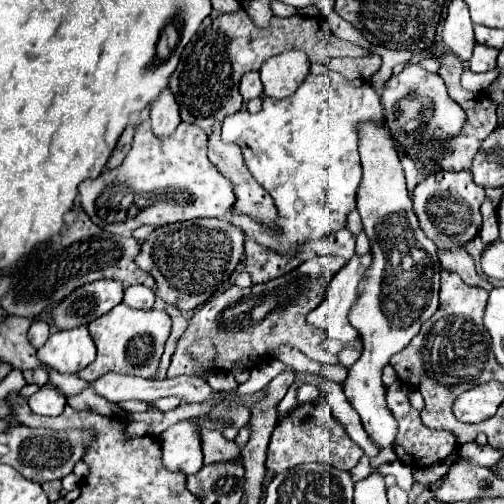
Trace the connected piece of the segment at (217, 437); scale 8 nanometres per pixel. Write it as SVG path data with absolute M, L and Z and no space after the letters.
M200 428L200 440L202 440L204 464L214 464L220 460L234 460L236 456L240 456L240 448L234 442L226 440L222 432Z

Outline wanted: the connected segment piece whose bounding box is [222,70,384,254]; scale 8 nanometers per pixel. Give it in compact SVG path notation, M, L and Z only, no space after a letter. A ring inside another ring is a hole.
M328 70L326 74L310 74L302 84L300 88L288 96L288 98L282 98L282 100L276 100L276 98L264 98L264 106L258 114L250 114L248 110L242 110L242 112L236 112L232 116L228 116L226 120L222 122L222 140L228 142L228 144L238 144L242 148L242 156L244 156L244 164L246 168L250 170L250 174L256 178L256 182L272 196L276 208L278 208L278 226L277 228L268 228L264 224L258 224L252 218L246 215L239 215L232 213L230 216L230 222L240 226L244 232L246 239L252 239L258 242L261 246L270 248L275 252L281 254L295 254L297 248L302 242L308 242L312 238L320 238L320 236L328 236L340 228L344 228L346 224L346 216L350 214L350 210L356 208L356 192L360 188L360 182L362 182L362 166L360 166L360 154L358 154L358 124L360 122L370 122L370 120L378 120L380 118L380 124L384 122L384 112L382 112L382 104L380 104L380 96L376 94L376 90L370 86L370 82L364 82L364 80L358 80L358 82L350 82L346 76L342 76L340 72L334 72L334 70ZM275 230L282 232L282 238L272 238Z

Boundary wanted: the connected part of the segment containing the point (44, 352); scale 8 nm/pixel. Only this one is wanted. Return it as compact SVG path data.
M86 328L54 332L38 350L38 360L58 372L80 372L96 358L96 346Z

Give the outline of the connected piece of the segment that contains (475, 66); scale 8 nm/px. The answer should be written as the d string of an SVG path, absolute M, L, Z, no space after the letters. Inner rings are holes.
M476 44L474 56L470 58L470 70L472 72L494 70L496 68L496 58L498 58L498 50L496 48L488 48L484 44Z

